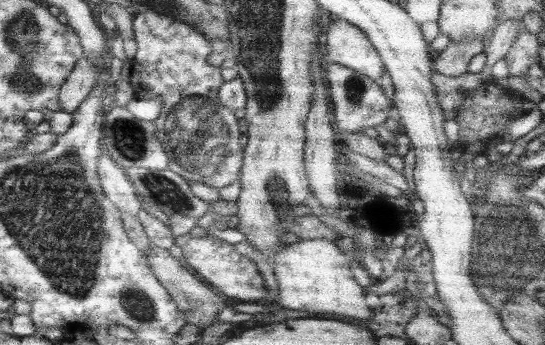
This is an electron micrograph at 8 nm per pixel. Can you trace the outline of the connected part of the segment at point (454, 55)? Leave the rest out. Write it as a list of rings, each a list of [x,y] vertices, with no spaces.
[[[468,37],[465,41],[450,42],[446,49],[434,54],[433,70],[449,78],[465,77],[468,63],[476,54],[483,52],[482,38]]]

